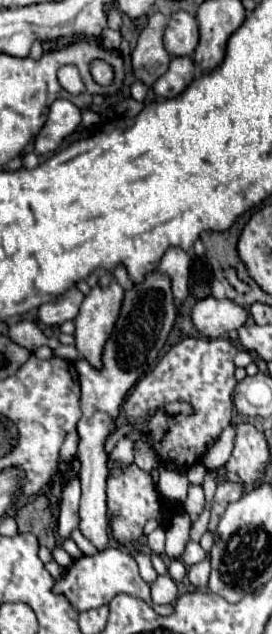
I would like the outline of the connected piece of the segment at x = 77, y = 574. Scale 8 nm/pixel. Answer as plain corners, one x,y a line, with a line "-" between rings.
109,547
101,553
97,553
95,557
81,557
81,559
75,559
67,569
65,573
55,579
55,585
53,585
53,593
57,595
63,595
71,607
79,613
83,611
89,611
89,609
97,609
101,605
107,605
115,595
119,593
125,593
125,595
131,595
131,597
139,597
143,599
147,605
151,605
159,615
171,615
173,613
173,605
157,605
151,601
151,595
149,595
149,585
141,579
139,575
139,569
137,569
137,563
135,559
125,551
125,549
119,549
119,547

